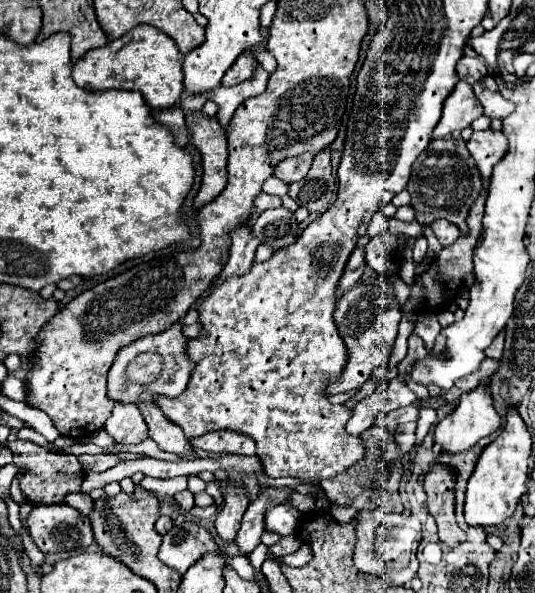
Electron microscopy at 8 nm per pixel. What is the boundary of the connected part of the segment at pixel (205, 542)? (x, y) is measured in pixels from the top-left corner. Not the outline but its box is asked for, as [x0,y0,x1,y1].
[159,521,219,575]

